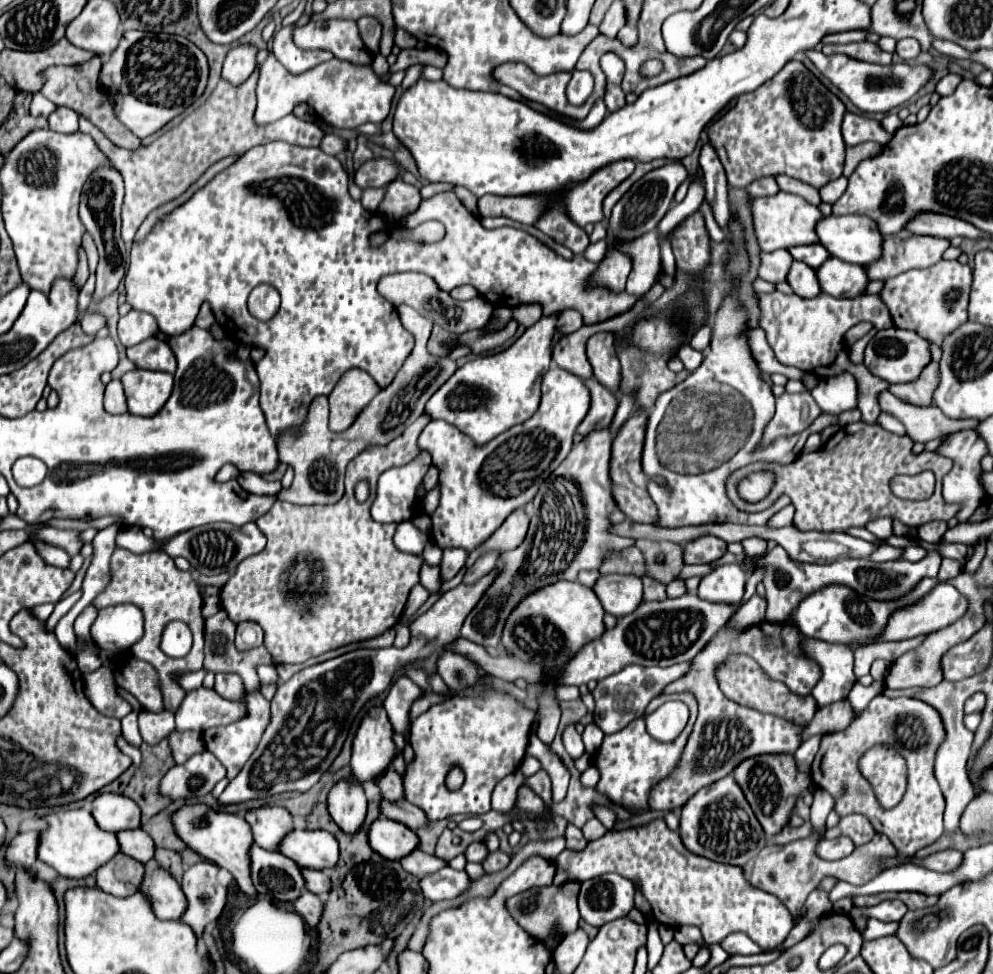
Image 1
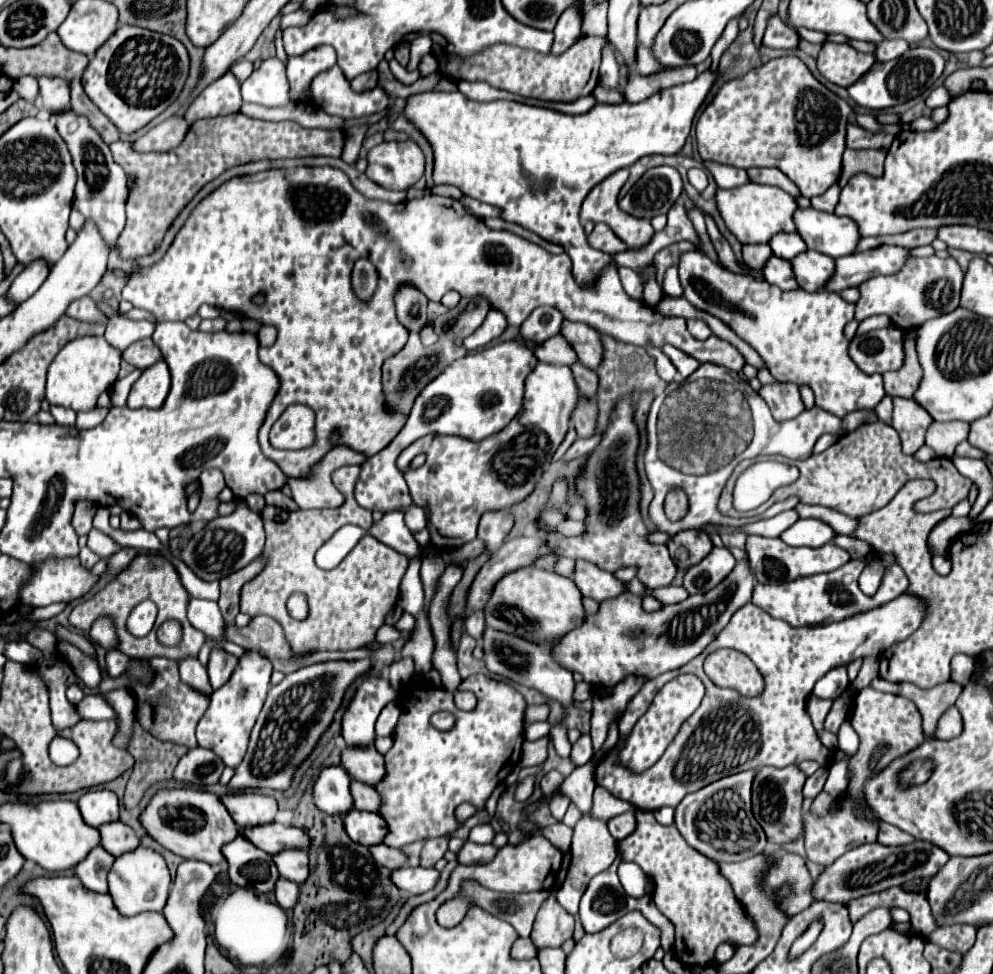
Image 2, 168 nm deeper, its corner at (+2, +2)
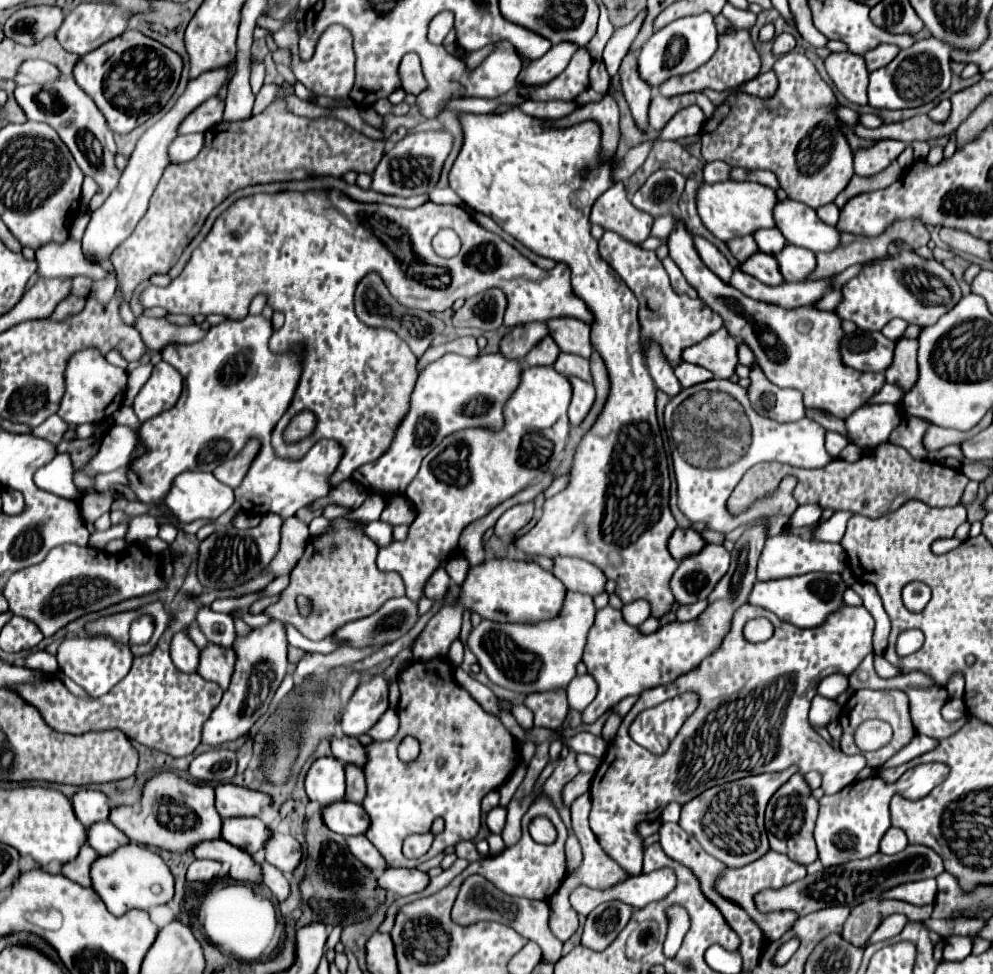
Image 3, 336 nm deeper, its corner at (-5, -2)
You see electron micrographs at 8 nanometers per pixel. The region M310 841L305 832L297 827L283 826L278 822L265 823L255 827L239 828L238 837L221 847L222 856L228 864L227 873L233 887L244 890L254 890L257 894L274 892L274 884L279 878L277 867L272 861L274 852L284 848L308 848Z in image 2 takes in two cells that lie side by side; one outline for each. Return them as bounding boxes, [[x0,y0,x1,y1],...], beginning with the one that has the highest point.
[[238,822,310,855],[221,835,279,894]]

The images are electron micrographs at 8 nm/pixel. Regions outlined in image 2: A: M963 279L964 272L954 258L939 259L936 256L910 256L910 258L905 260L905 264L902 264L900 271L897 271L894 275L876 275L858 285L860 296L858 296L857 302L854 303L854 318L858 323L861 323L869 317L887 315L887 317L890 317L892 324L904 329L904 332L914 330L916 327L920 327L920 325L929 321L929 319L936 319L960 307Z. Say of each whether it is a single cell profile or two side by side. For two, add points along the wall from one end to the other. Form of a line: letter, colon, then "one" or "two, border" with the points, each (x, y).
A: one

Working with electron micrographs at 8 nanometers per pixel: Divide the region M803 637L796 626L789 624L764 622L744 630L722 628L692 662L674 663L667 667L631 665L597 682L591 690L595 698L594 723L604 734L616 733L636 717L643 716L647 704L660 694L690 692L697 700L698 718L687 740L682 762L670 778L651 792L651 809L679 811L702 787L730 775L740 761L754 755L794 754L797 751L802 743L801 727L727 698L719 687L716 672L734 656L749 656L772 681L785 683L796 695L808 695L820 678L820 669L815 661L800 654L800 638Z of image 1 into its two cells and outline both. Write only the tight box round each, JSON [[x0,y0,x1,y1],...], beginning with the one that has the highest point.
[[651,622,820,811],[591,662,692,734]]

